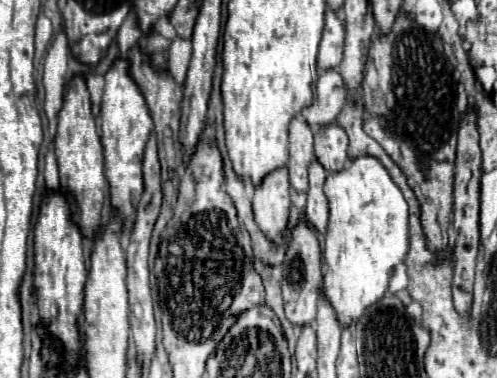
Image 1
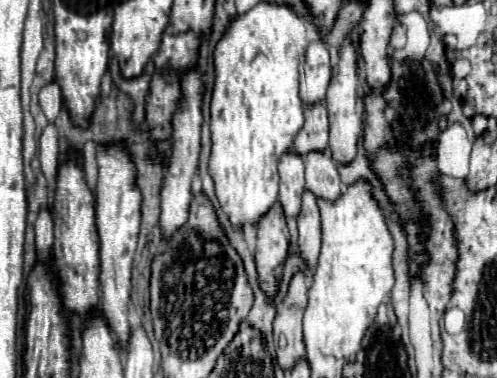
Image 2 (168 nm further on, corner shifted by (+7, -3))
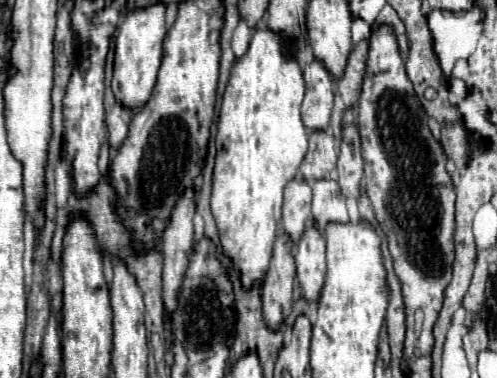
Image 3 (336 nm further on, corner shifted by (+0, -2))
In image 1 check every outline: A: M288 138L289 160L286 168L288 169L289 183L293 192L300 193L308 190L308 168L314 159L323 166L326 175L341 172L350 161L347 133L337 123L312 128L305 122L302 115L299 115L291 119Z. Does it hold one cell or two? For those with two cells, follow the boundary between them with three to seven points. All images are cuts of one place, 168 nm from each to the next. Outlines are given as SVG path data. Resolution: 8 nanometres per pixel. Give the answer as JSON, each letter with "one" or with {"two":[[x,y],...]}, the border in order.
{"A":{"two":[[313,128],[313,154],[315,158]]}}

